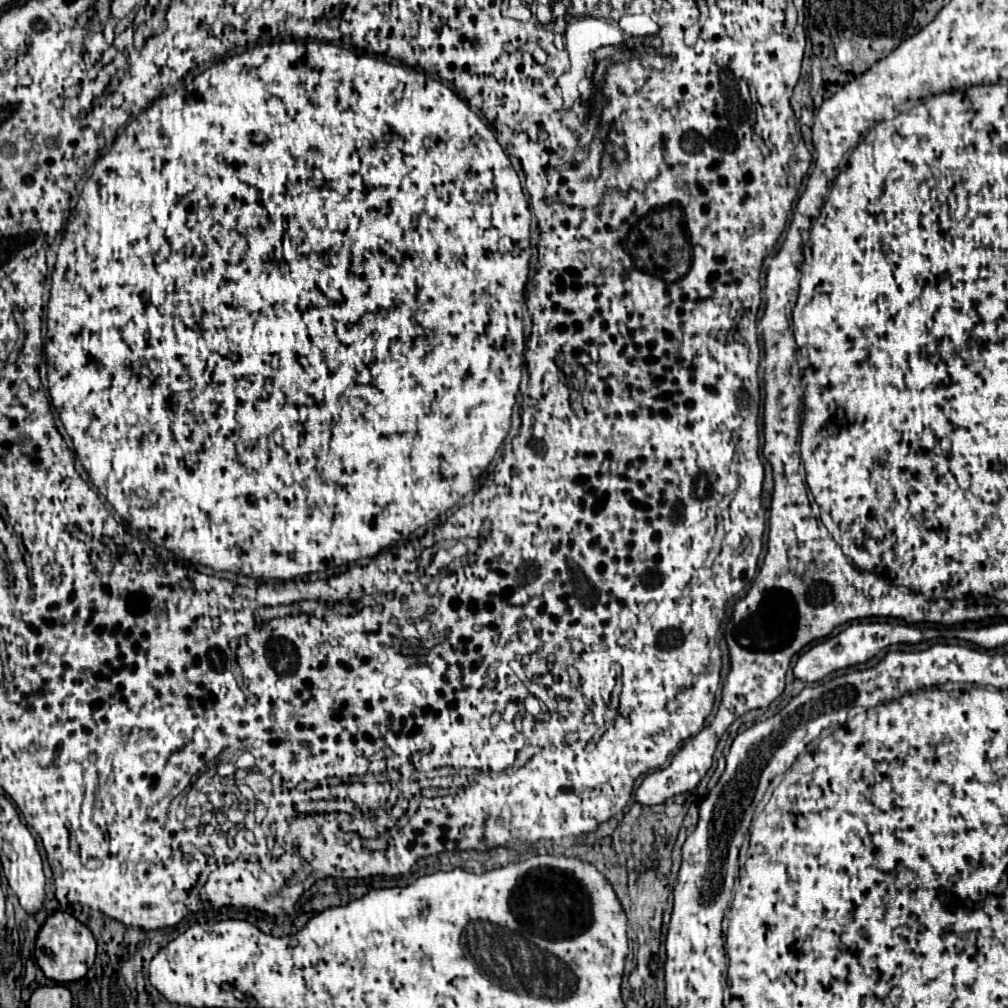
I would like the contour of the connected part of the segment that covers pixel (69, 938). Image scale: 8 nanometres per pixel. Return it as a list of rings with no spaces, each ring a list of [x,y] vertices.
[[[52,912],[46,922],[42,924],[38,938],[36,938],[36,948],[34,948],[34,956],[36,962],[40,964],[42,972],[56,980],[56,982],[70,982],[70,980],[78,980],[82,978],[88,968],[94,964],[96,958],[96,938],[92,936],[92,932],[74,916],[66,914],[66,912]]]

